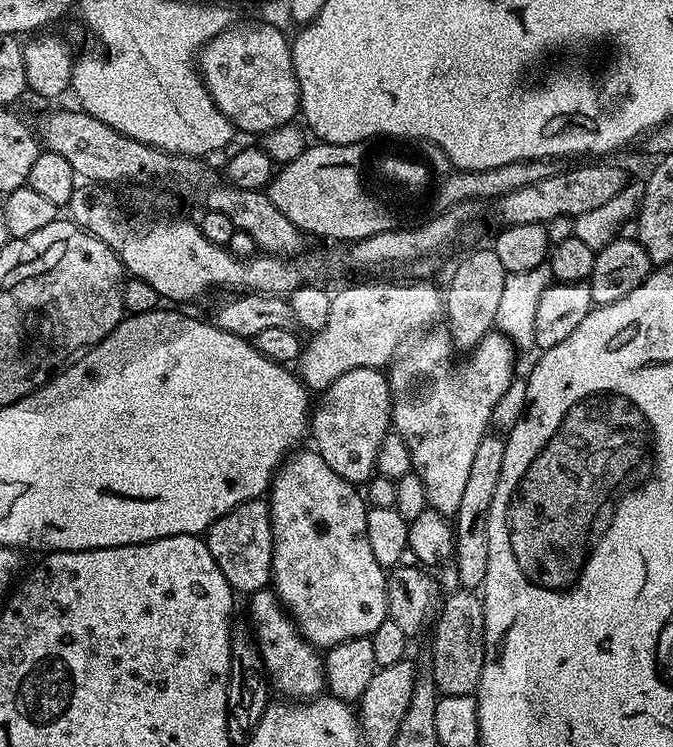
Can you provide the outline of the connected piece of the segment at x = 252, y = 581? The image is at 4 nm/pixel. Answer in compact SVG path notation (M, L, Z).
M267 499L251 500L234 506L211 524L206 539L210 554L214 554L214 562L218 562L233 593L251 594L269 587L272 578L272 519Z

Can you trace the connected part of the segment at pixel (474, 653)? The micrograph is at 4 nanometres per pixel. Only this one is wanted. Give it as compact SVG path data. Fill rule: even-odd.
M455 590L443 597L434 616L436 637L432 640L430 675L440 696L475 693L484 665L484 602L475 591Z

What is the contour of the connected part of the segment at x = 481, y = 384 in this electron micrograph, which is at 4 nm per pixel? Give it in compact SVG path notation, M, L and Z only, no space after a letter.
M436 326L425 331L415 342L409 343L386 372L392 399L392 428L410 448L412 471L418 474L422 486L426 486L428 506L449 518L455 517L462 502L462 493L466 491L466 481L470 465L474 462L474 453L478 450L478 442L489 435L488 423L512 384L518 352L507 336L493 330L463 357L464 365L461 368L452 361L452 355L454 349L451 333Z

